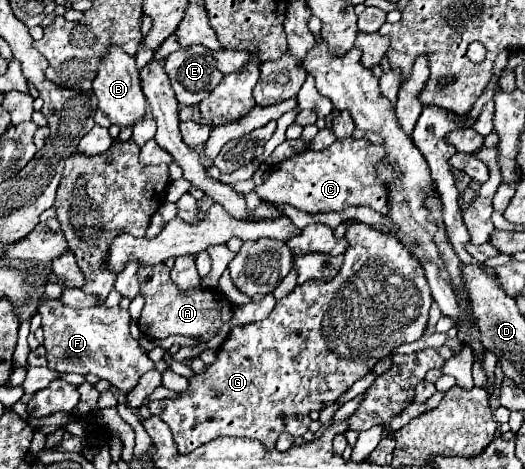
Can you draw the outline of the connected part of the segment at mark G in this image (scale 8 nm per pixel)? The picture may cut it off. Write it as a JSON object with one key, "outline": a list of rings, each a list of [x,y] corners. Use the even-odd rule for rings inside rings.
{"outline":[[[346,219],[342,225],[346,225],[344,239],[348,241],[348,249],[340,273],[334,279],[312,279],[294,287],[294,291],[276,301],[274,311],[266,319],[234,327],[226,343],[220,345],[214,365],[206,373],[192,377],[186,393],[178,399],[148,401],[150,413],[158,415],[170,427],[180,453],[190,453],[222,435],[256,439],[268,451],[274,449],[282,431],[294,437],[304,435],[310,425],[310,411],[332,405],[382,357],[422,337],[432,305],[422,265],[392,235],[364,225],[358,219]]]}

